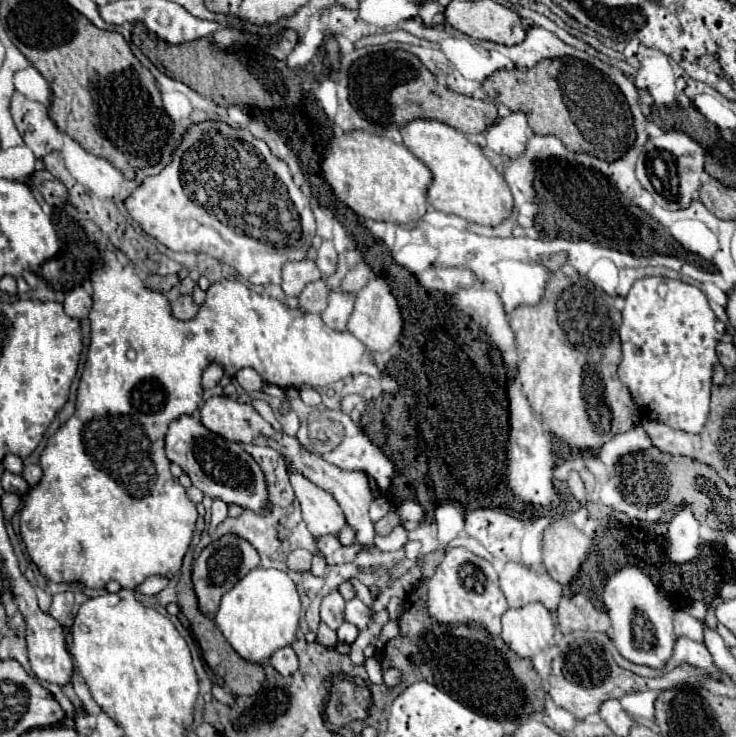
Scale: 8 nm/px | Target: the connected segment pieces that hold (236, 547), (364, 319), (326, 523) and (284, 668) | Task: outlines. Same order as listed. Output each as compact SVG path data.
M226 534L214 540L210 546L206 546L200 552L200 556L194 560L194 568L192 568L192 582L194 582L200 610L206 616L214 618L218 612L222 594L226 594L242 576L246 576L256 566L260 566L258 552L254 550L254 546L250 546L250 542L246 542L244 538L238 538L236 534Z
M372 274L368 284L358 292L354 314L350 316L350 322L348 322L348 330L360 342L364 342L364 346L370 352L384 352L398 340L398 336L402 332L402 312L400 312L400 304L396 300L396 296L392 294L392 290L384 278Z
M290 472L290 482L302 506L302 518L312 538L318 540L328 534L338 536L338 530L346 526L346 516L342 514L342 508L338 506L336 498L332 494L326 494L326 490L314 486L300 474Z
M284 646L270 656L268 664L274 666L282 676L290 676L298 670L298 656L290 646Z

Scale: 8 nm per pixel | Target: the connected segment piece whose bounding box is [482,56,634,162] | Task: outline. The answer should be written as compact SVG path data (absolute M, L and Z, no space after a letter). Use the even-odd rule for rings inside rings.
M548 58L540 60L534 68L522 70L496 70L482 84L484 92L508 106L522 110L528 126L536 134L552 134L560 138L566 148L594 154L602 160L620 158L628 144L634 142L632 114L620 88L598 68L578 58Z

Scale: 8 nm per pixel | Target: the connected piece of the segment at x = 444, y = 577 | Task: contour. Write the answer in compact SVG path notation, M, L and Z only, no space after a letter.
M450 548L428 582L428 612L442 624L477 624L490 634L500 634L500 616L508 610L506 598L498 588L494 566L466 548Z

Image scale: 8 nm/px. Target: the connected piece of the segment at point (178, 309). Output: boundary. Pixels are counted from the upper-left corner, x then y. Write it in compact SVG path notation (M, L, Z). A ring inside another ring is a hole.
M180 296L176 302L172 302L172 314L178 320L190 320L198 314L198 304L194 302L192 296Z

